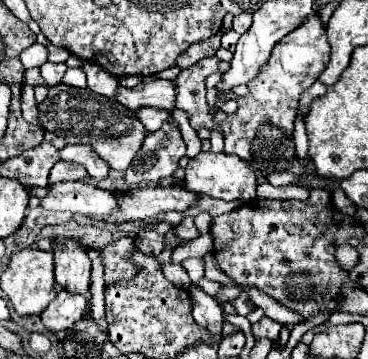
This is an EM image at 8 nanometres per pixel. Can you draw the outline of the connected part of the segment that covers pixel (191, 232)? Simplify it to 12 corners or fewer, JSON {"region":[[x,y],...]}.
{"region":[[184,217],[176,227],[180,239],[196,239],[196,229],[192,217]]}

